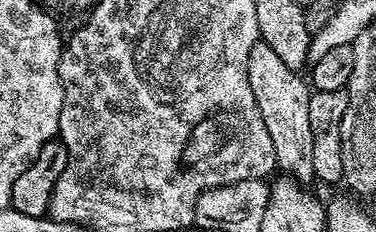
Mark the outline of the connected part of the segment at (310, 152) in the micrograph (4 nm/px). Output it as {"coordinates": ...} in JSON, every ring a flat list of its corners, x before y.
{"coordinates":[[260,40,249,54,247,72,259,114,275,147,278,169,296,181,308,184,317,174,310,122,310,85,298,71,287,68,287,64,272,51,270,45]]}

